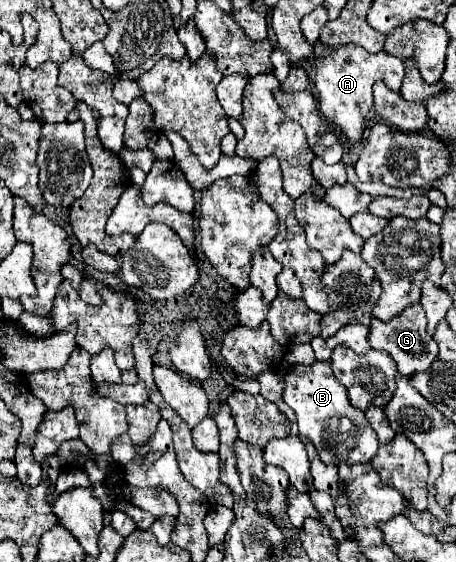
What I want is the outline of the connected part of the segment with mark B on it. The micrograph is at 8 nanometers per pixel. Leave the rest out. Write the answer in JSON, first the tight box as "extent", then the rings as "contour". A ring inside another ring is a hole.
{"extent":[283,361,379,465],"contour":[[[315,361],[309,367],[291,367],[285,375],[283,401],[295,411],[299,433],[309,437],[325,465],[367,463],[377,453],[379,441],[363,411],[357,411],[347,397],[345,385],[331,371],[329,361]]]}

